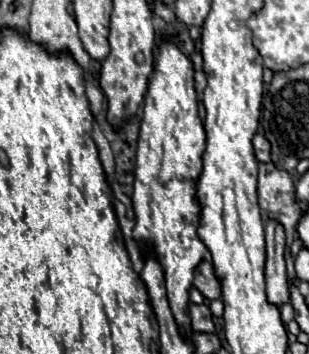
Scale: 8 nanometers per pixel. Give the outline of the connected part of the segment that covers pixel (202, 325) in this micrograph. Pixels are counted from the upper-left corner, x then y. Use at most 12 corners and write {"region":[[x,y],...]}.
{"region":[[189,304],[193,332],[215,332],[211,310]]}

